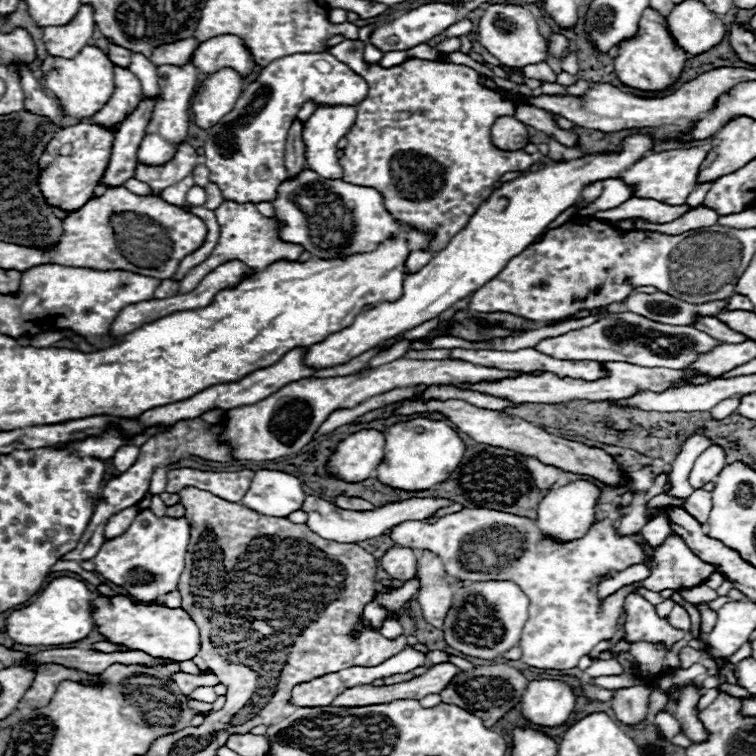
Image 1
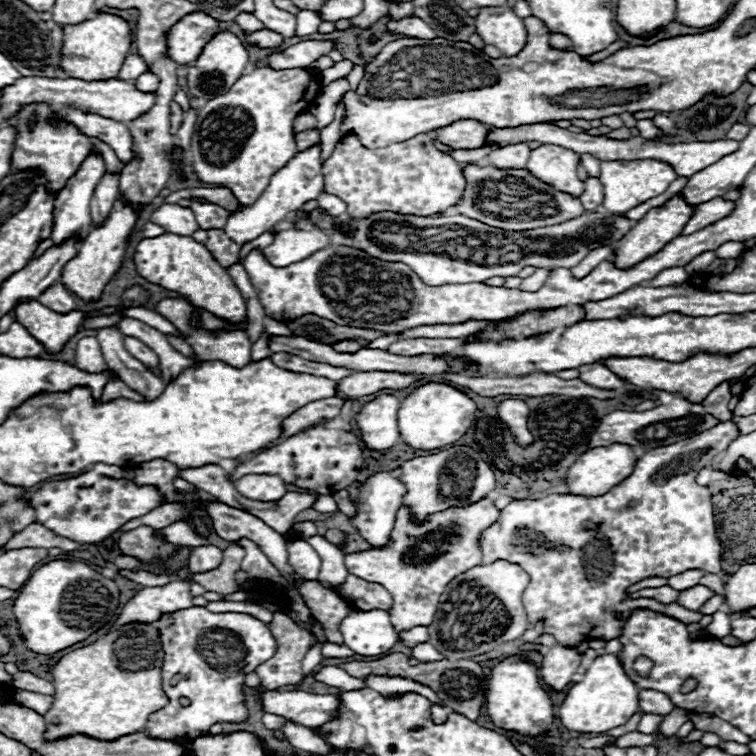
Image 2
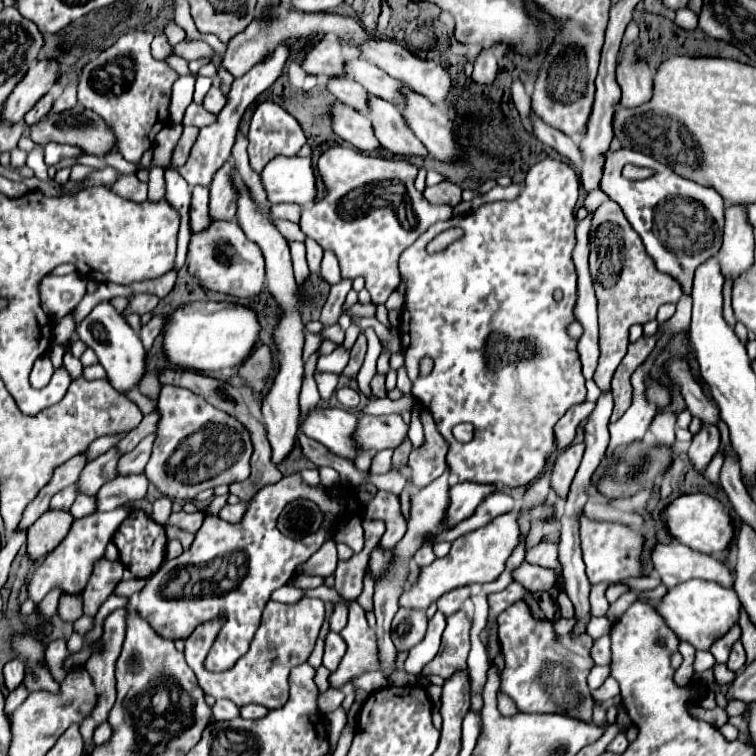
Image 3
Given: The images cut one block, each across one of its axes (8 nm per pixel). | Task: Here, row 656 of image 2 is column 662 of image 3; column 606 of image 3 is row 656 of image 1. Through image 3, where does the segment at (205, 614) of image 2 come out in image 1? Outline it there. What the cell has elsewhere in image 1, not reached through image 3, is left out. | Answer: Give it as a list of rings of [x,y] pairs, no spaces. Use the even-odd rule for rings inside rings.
[[[126,596],[96,598],[94,600],[94,622],[98,632],[114,642],[124,644],[132,650],[142,650],[152,658],[166,658],[174,662],[192,660],[200,652],[200,632],[182,608],[166,608],[158,604],[136,604]]]

